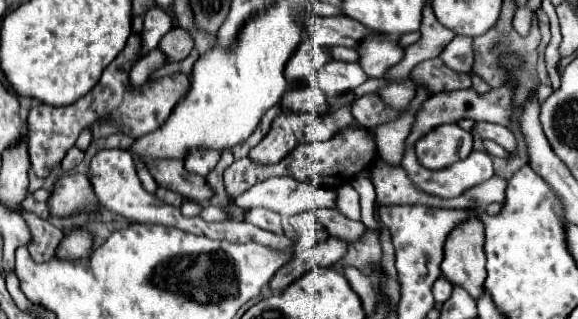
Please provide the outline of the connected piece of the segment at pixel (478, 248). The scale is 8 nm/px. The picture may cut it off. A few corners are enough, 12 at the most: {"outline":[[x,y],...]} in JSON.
{"outline":[[481,221],[451,231],[443,277],[475,301],[485,293]]}

